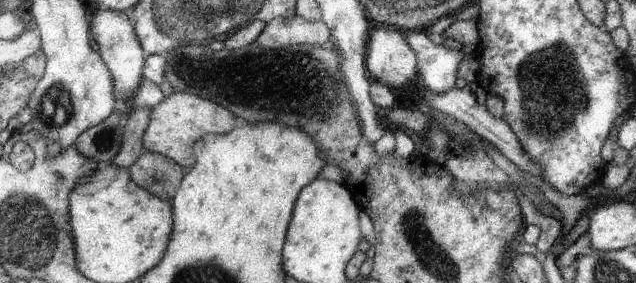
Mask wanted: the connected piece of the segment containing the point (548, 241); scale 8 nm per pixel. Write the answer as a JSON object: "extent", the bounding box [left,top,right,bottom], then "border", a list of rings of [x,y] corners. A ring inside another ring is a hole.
{"extent":[511,185,561,253],"border":[[[511,185],[511,193],[515,195],[515,199],[517,199],[517,205],[519,205],[519,211],[521,211],[521,215],[523,215],[523,219],[525,219],[525,225],[535,225],[537,229],[539,229],[539,233],[537,233],[537,243],[535,243],[535,247],[537,247],[537,251],[539,253],[545,253],[549,247],[553,247],[555,245],[555,239],[559,237],[559,233],[561,233],[561,223],[557,221],[557,219],[553,219],[553,217],[545,217],[545,215],[541,215],[539,211],[535,211],[535,207],[529,203],[529,199],[517,189],[517,187],[513,187]]]}

